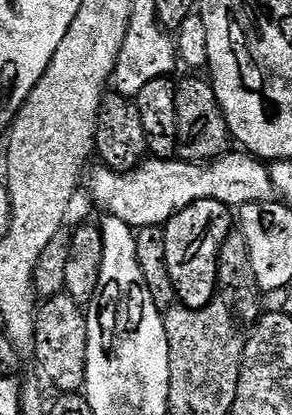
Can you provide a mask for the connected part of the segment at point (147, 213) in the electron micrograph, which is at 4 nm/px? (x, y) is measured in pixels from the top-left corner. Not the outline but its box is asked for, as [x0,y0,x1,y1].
[90,152,268,230]

